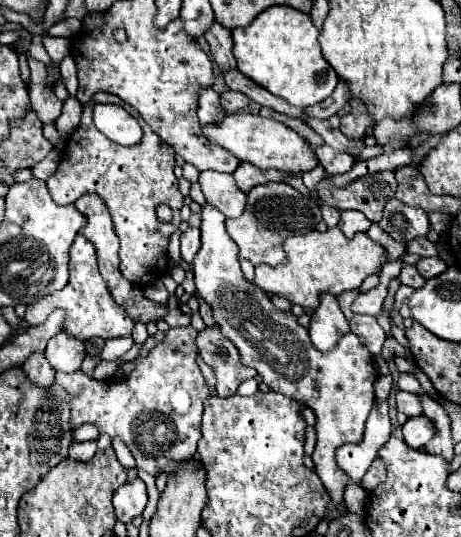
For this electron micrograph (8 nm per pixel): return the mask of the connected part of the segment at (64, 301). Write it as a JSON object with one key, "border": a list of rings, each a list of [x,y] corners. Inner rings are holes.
{"border":[[[76,235],[72,249],[70,249],[70,281],[62,291],[56,291],[48,297],[38,299],[36,303],[28,305],[26,309],[26,321],[28,325],[42,325],[46,317],[54,309],[66,309],[66,319],[64,319],[64,329],[76,339],[90,339],[90,337],[102,337],[102,339],[112,339],[112,337],[128,337],[134,329],[134,321],[128,317],[128,313],[116,305],[112,299],[100,271],[96,265],[96,251],[94,245],[88,243],[86,237]]]}

